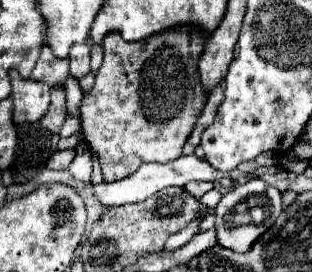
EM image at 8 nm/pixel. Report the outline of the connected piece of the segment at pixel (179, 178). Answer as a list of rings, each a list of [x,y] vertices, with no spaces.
[[[191,154],[191,156],[179,156],[177,160],[171,160],[165,164],[143,164],[143,168],[139,168],[137,172],[133,172],[131,176],[119,180],[119,182],[95,184],[93,192],[105,206],[123,206],[123,204],[147,200],[149,196],[157,194],[159,190],[163,190],[167,186],[185,186],[187,182],[193,182],[193,180],[211,180],[213,182],[213,180],[219,180],[219,174],[207,160],[201,160],[195,154]]]

